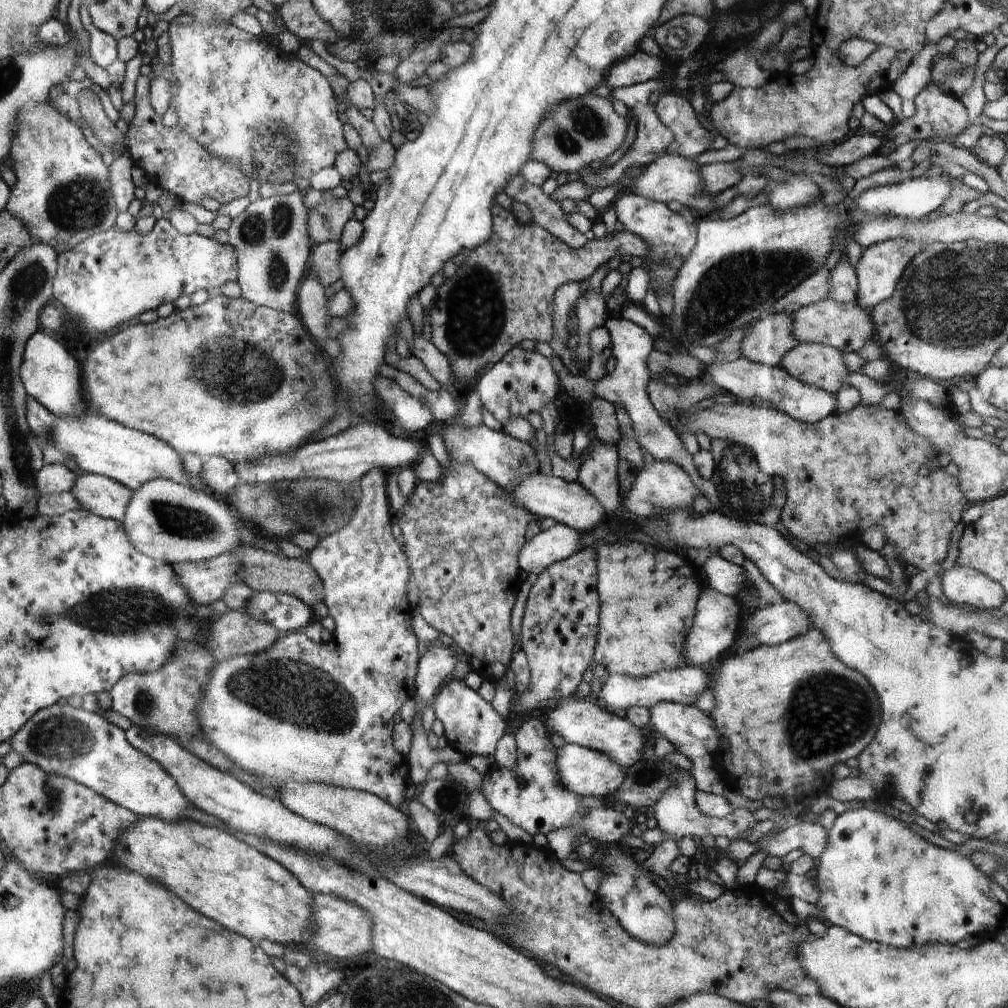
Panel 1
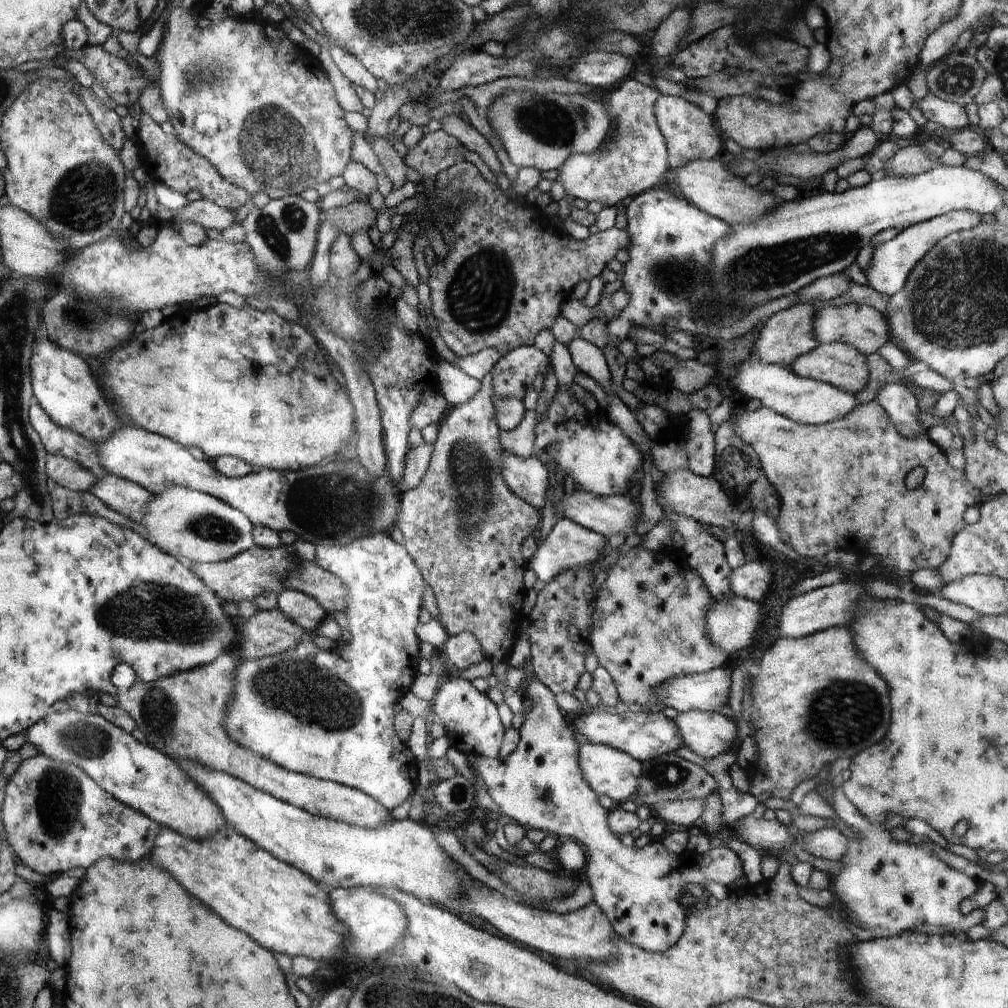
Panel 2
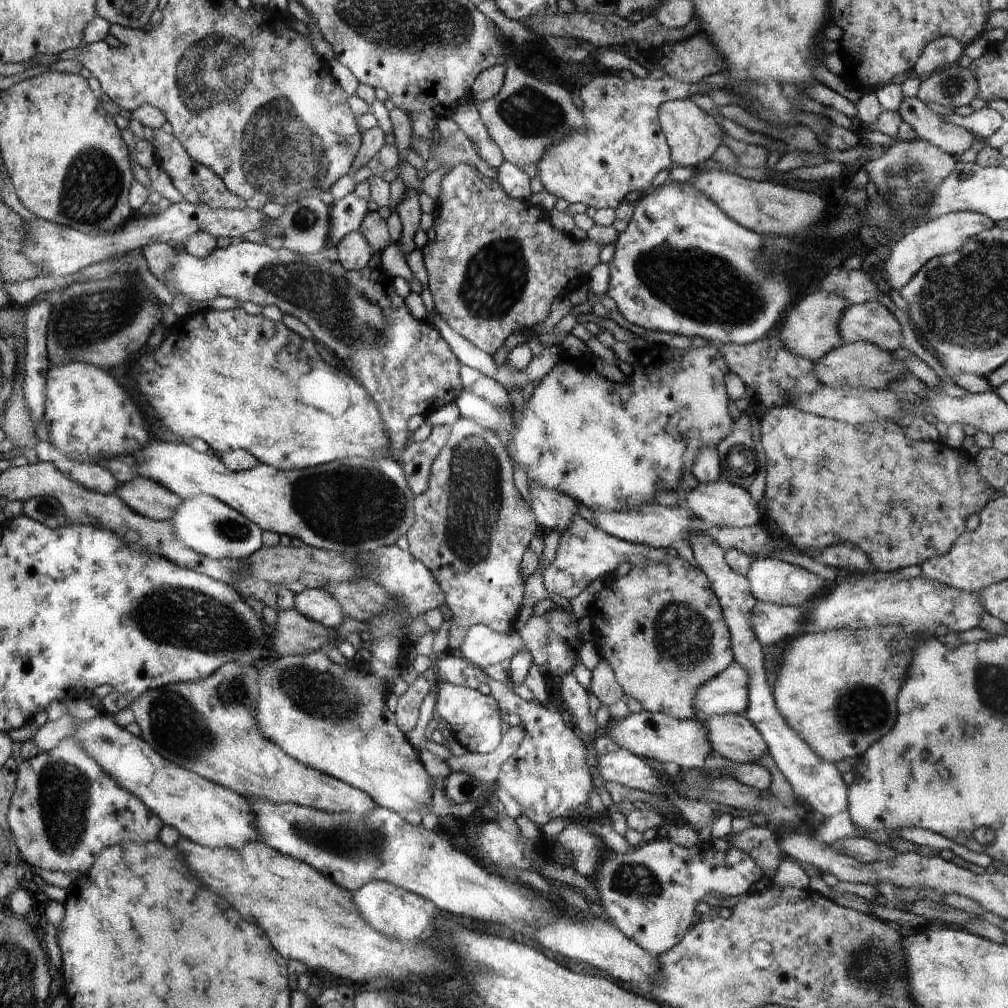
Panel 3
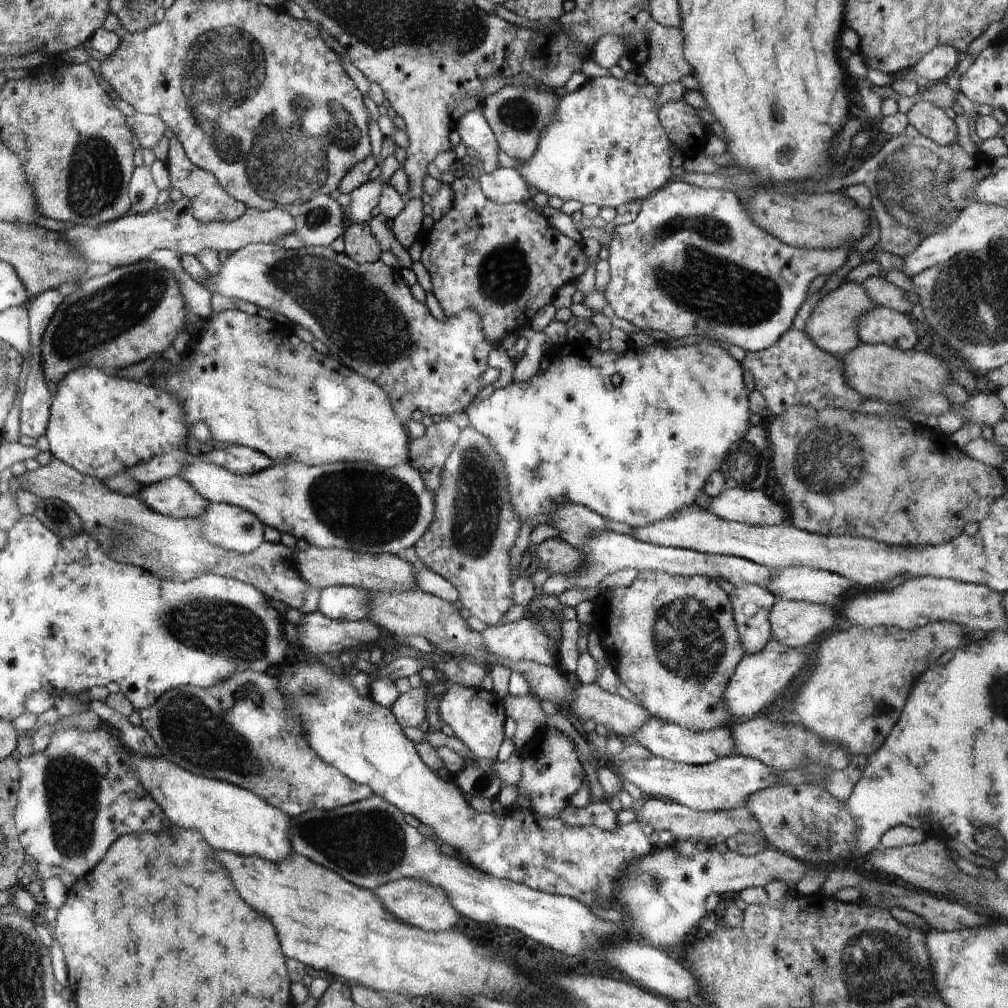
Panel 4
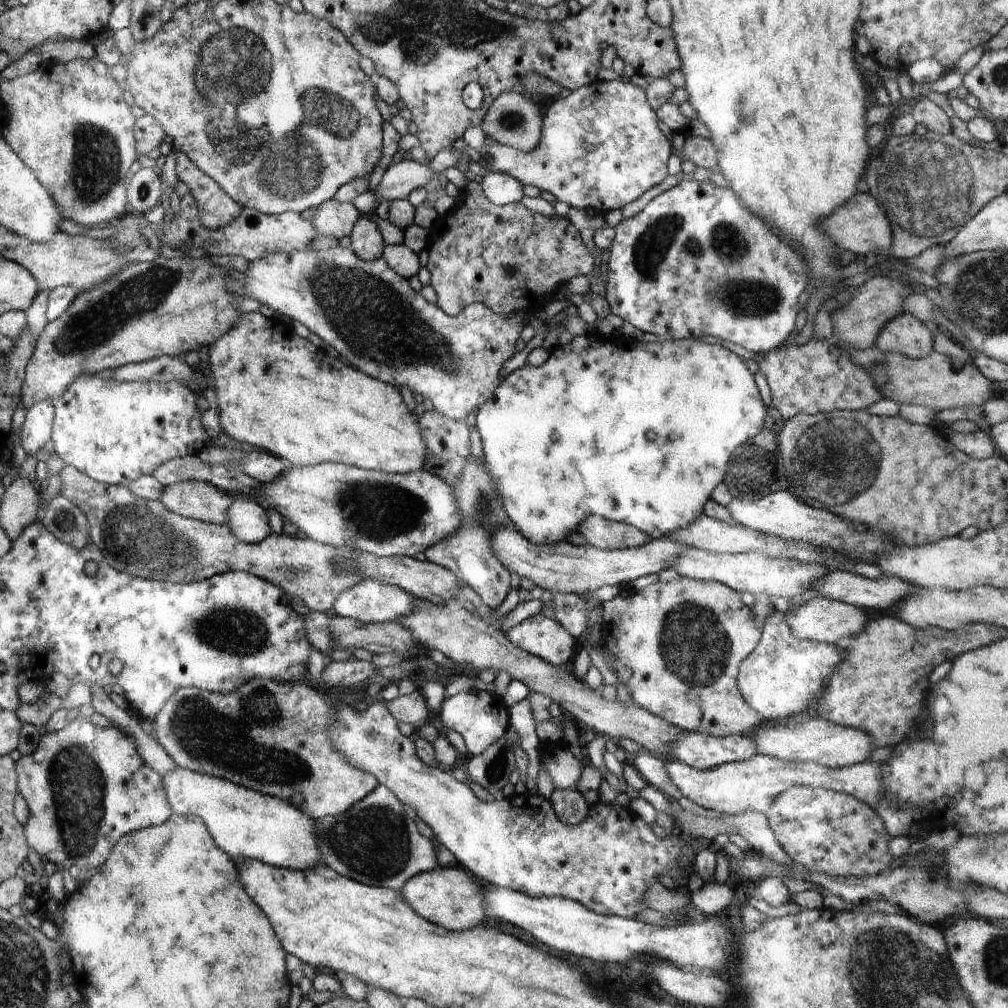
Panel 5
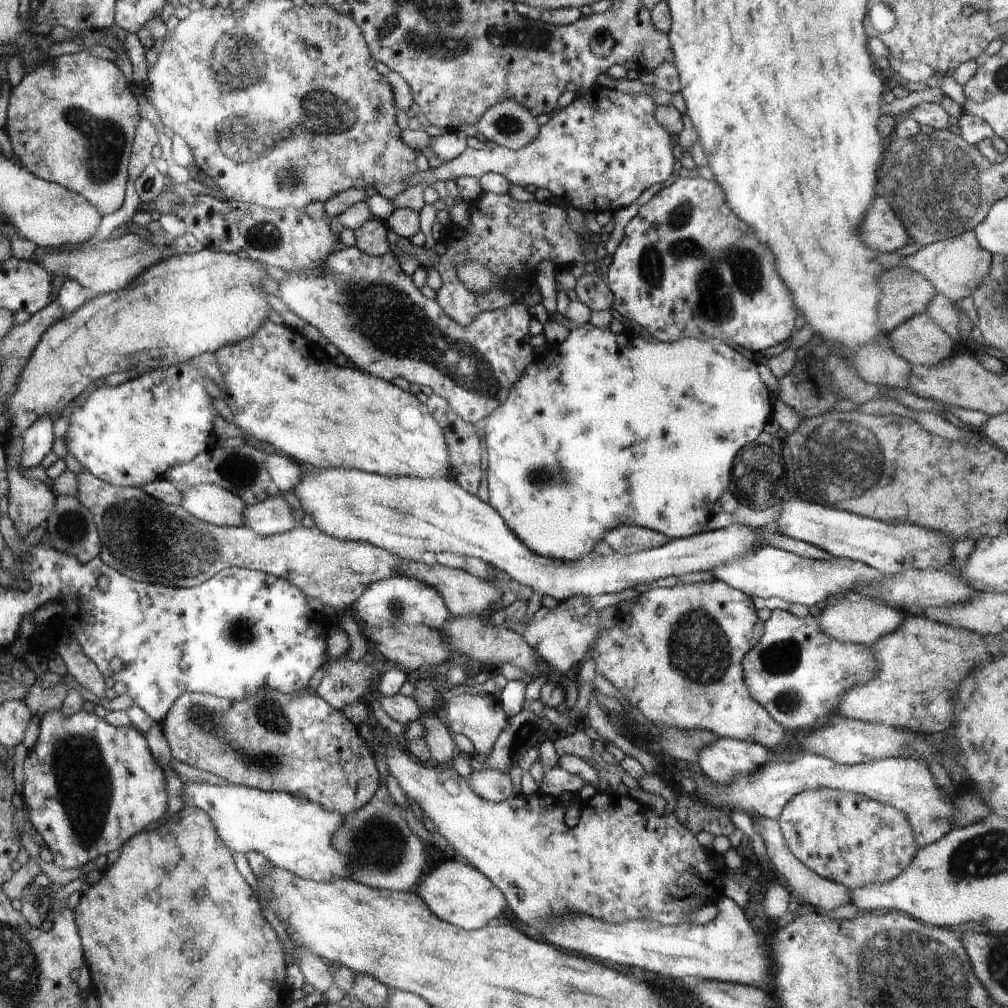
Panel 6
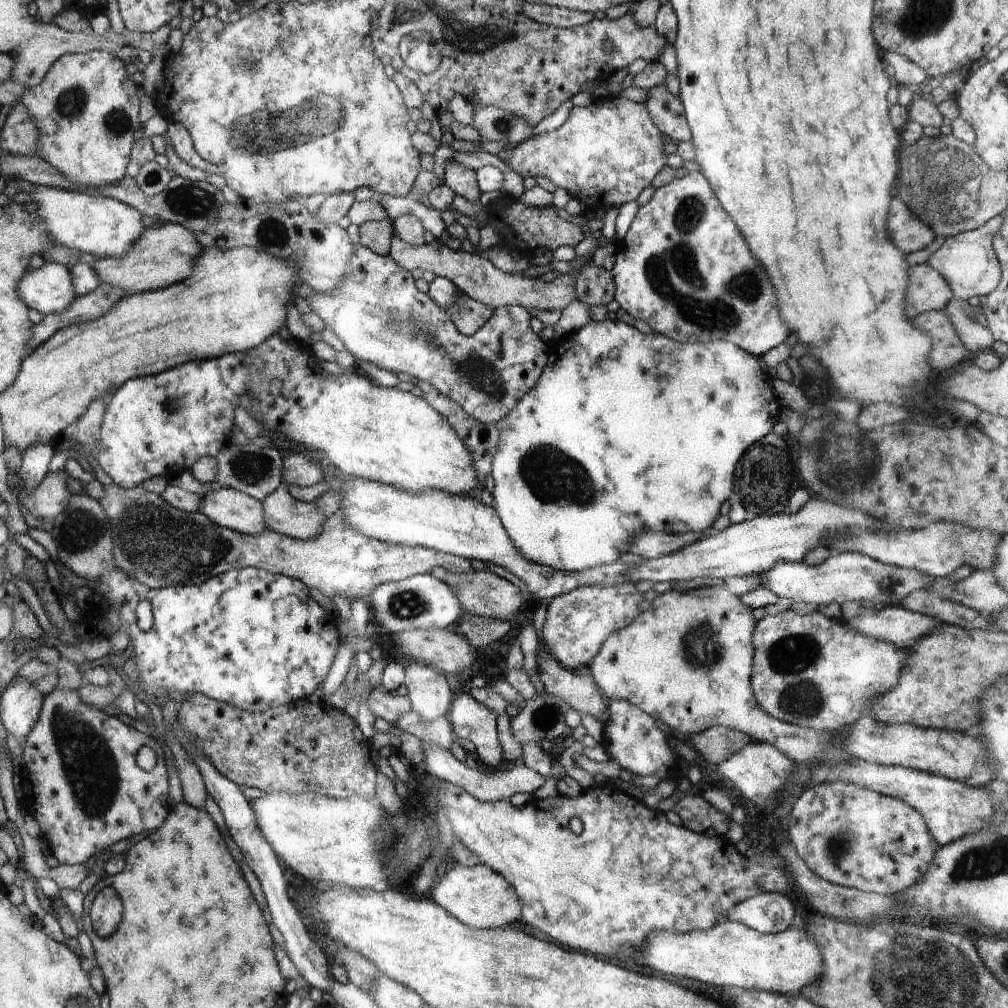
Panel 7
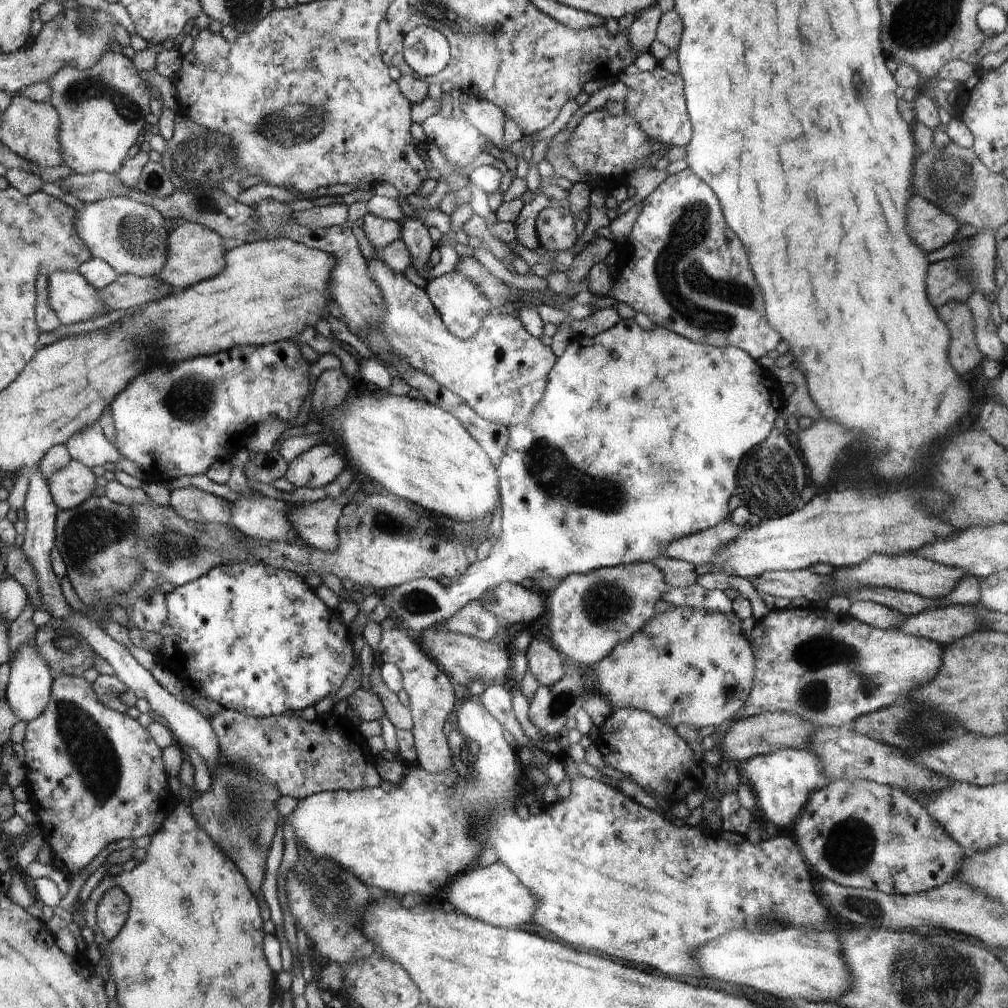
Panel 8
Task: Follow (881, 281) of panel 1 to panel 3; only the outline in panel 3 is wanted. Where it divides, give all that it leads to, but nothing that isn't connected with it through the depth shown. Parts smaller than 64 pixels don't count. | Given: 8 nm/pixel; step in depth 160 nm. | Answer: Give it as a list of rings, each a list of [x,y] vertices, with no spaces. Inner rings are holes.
[[[952,211],[913,228],[899,241],[890,244],[891,254],[884,261],[890,288],[900,290],[910,282],[911,277],[926,264],[926,261],[960,250],[972,237],[994,226],[996,226],[995,221],[986,215],[972,211]]]

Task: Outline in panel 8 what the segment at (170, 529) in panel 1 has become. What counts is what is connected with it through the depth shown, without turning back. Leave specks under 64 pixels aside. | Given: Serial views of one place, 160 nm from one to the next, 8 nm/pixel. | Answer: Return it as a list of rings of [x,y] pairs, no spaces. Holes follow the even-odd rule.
[[[326,498],[291,508],[291,521],[304,544],[321,551],[337,551],[341,544],[338,520],[342,512],[340,500]]]

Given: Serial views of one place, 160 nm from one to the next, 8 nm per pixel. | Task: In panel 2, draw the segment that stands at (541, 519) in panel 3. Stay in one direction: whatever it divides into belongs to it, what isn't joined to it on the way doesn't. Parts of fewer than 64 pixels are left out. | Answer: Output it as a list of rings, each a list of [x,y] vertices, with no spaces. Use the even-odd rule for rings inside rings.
[[[503,450],[501,469],[509,489],[536,510],[545,506],[548,490],[548,466],[534,456],[521,459]]]

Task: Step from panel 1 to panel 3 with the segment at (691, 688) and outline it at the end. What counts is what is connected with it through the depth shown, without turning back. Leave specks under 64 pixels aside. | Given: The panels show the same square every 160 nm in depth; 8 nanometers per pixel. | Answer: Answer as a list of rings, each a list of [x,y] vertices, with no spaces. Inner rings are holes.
[[[733,661],[717,677],[705,682],[696,693],[695,710],[698,717],[735,714],[748,708],[749,674]]]

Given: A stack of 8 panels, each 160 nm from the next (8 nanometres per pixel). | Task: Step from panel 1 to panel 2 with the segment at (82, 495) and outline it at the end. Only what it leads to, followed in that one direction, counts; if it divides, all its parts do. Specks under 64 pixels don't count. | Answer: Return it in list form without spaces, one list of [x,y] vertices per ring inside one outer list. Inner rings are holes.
[[[110,473],[100,477],[90,492],[110,509],[139,523],[145,517],[149,503],[155,499],[152,492],[138,483]]]

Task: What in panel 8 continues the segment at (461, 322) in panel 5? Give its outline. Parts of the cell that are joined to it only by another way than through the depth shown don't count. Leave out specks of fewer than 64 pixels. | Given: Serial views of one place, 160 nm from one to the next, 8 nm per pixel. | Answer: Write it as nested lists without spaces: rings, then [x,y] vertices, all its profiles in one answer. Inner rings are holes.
[[[378,257],[368,262],[368,268],[385,300],[386,314],[380,322],[380,330],[395,348],[398,356],[431,376],[440,386],[458,395],[482,418],[507,427],[528,422],[533,408],[542,398],[548,373],[557,361],[557,356],[549,346],[544,345],[539,338],[533,337],[516,315],[504,318],[490,313],[486,315],[474,337],[466,340],[458,338],[445,325],[427,292],[422,292],[423,288],[418,288],[418,282],[412,284],[403,273],[393,271]]]

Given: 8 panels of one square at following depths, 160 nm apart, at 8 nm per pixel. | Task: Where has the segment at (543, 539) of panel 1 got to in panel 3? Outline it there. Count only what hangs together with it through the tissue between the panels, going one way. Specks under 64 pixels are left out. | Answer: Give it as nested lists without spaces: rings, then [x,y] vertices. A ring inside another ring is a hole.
[[[576,515],[567,532],[561,534],[554,561],[543,570],[543,581],[550,594],[554,592],[558,596],[572,600],[596,578],[602,578],[608,572],[614,572],[624,562],[628,562],[632,567],[645,567],[661,562],[671,564],[678,556],[676,549],[672,547],[657,549],[616,538],[611,534],[604,533],[603,530],[580,515]]]

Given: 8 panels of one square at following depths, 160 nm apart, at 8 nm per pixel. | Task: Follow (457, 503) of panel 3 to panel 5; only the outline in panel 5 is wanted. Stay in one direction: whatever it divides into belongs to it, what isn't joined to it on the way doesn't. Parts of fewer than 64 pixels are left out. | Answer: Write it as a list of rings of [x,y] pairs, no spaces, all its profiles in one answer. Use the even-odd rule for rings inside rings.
[[[470,455],[461,481],[452,486],[455,497],[458,498],[458,508],[463,516],[459,530],[452,537],[438,541],[436,545],[425,550],[428,561],[446,567],[452,571],[459,581],[477,591],[481,602],[491,609],[496,609],[511,590],[511,572],[494,556],[491,549],[491,536],[498,527],[509,526],[506,511],[497,495],[494,479],[482,460],[476,460]]]

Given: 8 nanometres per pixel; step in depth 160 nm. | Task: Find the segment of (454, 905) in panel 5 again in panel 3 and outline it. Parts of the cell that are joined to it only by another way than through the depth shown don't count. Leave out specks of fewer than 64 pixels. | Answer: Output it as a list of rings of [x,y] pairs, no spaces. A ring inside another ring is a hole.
[[[370,881],[362,889],[353,891],[351,898],[370,926],[401,941],[416,941],[426,936],[434,926],[436,914],[440,912],[430,899],[386,881]]]

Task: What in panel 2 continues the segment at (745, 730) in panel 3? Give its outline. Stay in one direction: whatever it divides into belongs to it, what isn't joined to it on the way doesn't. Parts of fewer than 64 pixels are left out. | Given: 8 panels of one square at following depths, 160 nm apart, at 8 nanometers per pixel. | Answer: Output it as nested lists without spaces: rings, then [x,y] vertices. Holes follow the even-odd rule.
[[[691,710],[679,713],[674,722],[680,729],[684,746],[705,759],[730,749],[737,750],[733,745],[738,738],[736,723],[721,713]]]

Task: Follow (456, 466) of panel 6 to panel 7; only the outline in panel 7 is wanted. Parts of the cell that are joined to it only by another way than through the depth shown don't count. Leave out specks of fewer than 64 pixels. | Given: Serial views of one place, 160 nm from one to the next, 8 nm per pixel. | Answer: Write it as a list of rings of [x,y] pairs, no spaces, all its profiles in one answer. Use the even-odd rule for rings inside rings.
[[[420,381],[418,384],[423,398],[432,404],[434,410],[449,420],[450,426],[453,426],[453,430],[457,432],[462,442],[465,442],[466,448],[470,451],[470,458],[473,458],[474,470],[480,484],[475,494],[480,495],[485,478],[491,474],[494,448],[498,442],[495,424],[482,424],[474,420],[462,410],[460,404],[444,397],[430,382]]]

